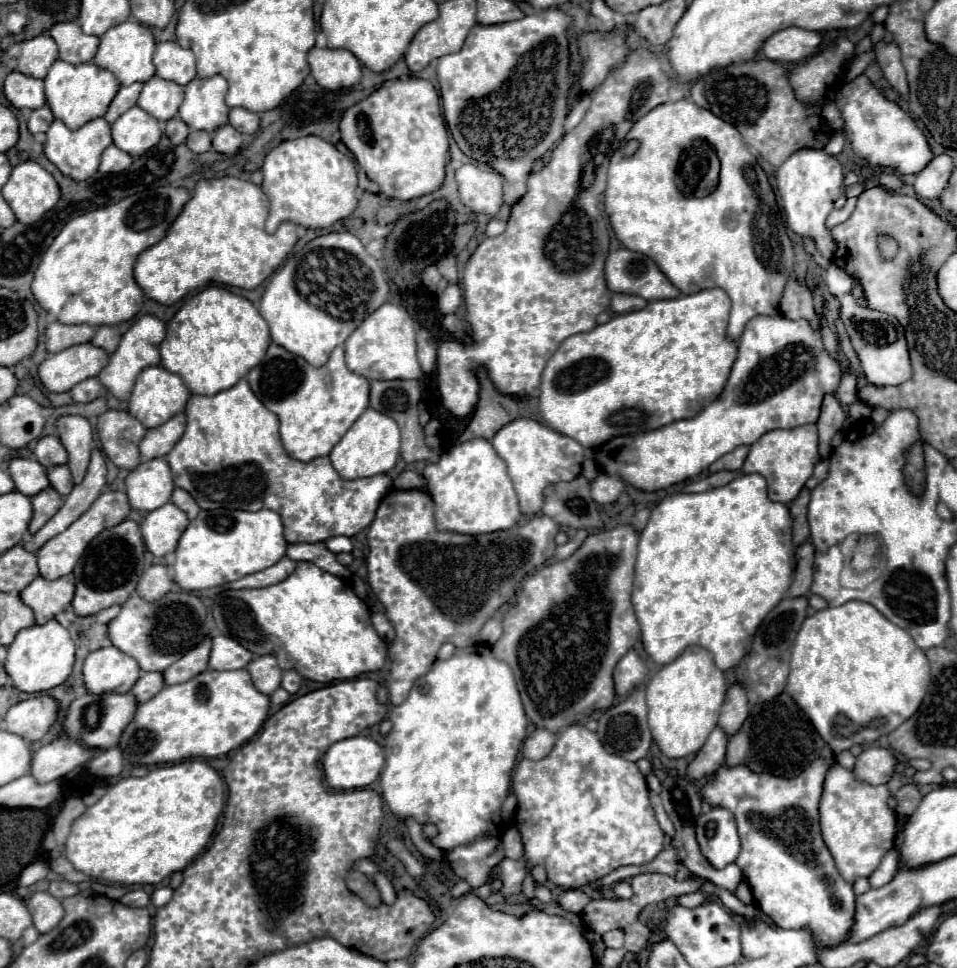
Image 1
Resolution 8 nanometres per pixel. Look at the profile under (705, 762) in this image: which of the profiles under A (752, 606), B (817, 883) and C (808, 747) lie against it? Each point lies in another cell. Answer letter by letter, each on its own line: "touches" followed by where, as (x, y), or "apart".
A: apart
B: touches (715, 770)
C: touches (725, 749)

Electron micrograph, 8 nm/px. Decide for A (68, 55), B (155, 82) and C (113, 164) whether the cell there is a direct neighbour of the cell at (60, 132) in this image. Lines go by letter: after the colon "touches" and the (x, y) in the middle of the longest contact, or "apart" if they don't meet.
A: apart
B: apart
C: touches (101, 157)

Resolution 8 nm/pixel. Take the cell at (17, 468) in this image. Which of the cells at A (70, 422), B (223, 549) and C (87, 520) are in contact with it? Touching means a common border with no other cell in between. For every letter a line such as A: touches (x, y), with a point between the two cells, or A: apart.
A: apart
B: apart
C: apart

